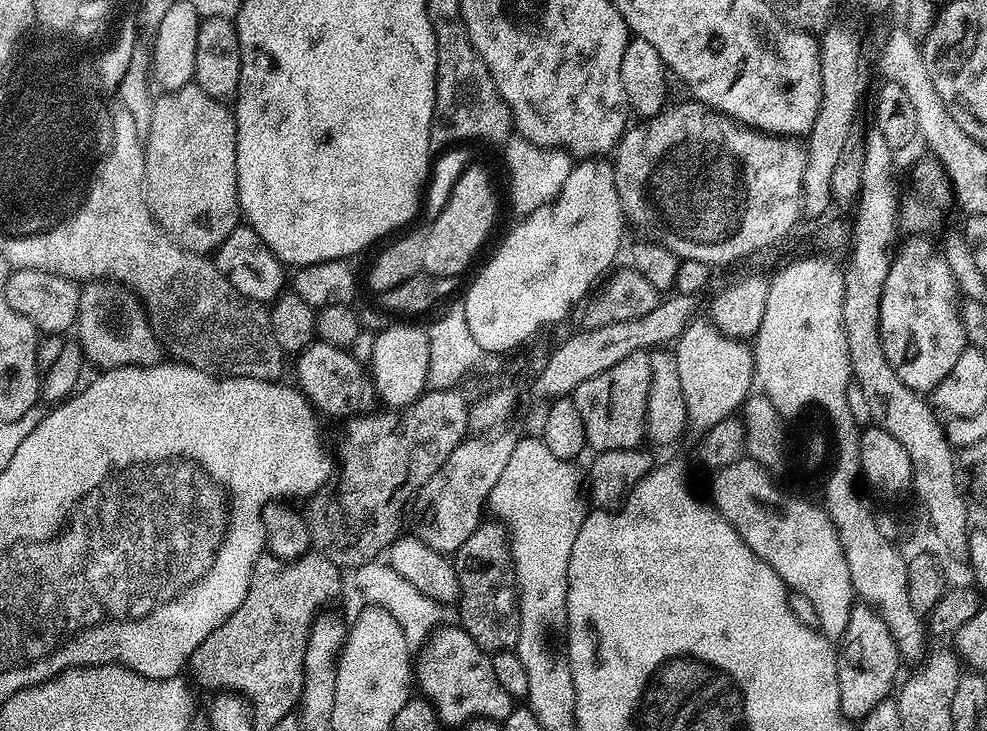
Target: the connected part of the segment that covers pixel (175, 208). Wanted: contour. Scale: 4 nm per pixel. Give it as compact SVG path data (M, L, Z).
M193 82L173 92L155 97L150 130L143 137L144 182L148 190L148 208L157 224L188 252L212 254L241 223L238 198L238 142L236 117L225 101L210 98Z

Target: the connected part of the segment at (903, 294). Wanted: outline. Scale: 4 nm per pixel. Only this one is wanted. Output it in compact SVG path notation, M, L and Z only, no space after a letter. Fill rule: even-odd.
M912 234L904 249L891 257L880 299L880 337L894 374L915 392L928 394L954 368L954 362L958 362L969 342L958 307L962 295L950 266L924 239L928 238Z

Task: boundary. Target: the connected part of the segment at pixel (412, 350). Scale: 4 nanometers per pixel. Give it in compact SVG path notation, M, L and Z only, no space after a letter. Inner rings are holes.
M400 322L404 324L392 324L389 328L384 328L379 333L375 333L372 342L372 352L370 355L370 377L376 386L376 395L381 401L384 400L389 409L403 410L408 405L413 404L426 390L428 377L428 334L422 327L419 328L416 322Z

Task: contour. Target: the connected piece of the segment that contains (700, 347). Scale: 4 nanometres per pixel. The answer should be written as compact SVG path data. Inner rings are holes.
M693 319L692 323L684 327L682 335L674 341L674 355L676 377L682 386L682 398L686 402L688 423L693 429L697 428L697 433L703 434L741 409L754 388L754 362L752 361L752 349L745 341L735 340L722 334L712 325L711 319L700 319Z

